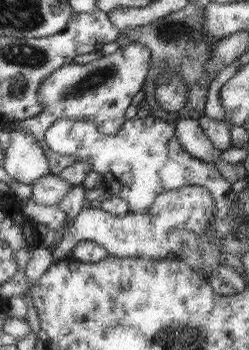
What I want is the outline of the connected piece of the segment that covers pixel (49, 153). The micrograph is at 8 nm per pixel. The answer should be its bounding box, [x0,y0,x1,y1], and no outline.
[17,43,151,175]

